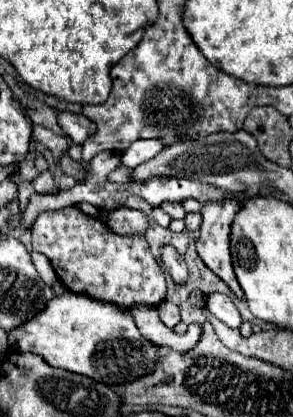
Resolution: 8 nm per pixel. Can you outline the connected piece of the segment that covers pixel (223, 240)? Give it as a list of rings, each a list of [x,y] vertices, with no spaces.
[[[228,199],[218,203],[204,203],[200,239],[196,241],[196,249],[204,265],[212,269],[234,291],[238,299],[244,299],[230,261],[230,225],[238,209],[240,203]]]

